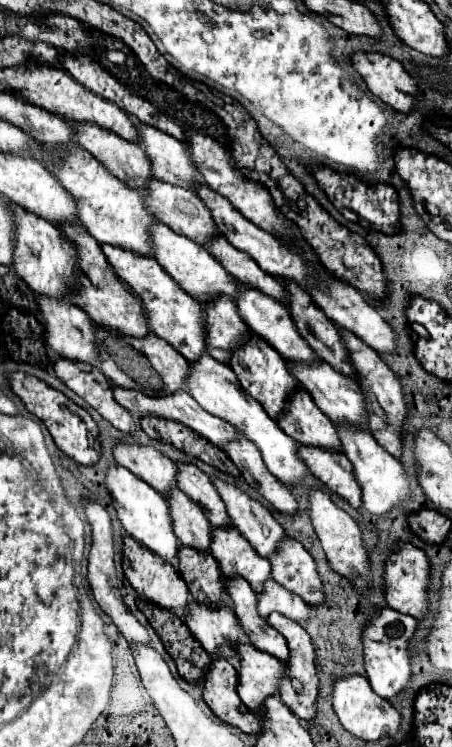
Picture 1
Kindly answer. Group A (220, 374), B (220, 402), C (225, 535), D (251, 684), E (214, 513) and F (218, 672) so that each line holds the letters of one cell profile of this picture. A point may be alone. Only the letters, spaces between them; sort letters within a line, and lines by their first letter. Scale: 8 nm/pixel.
A B
C
D
E
F

